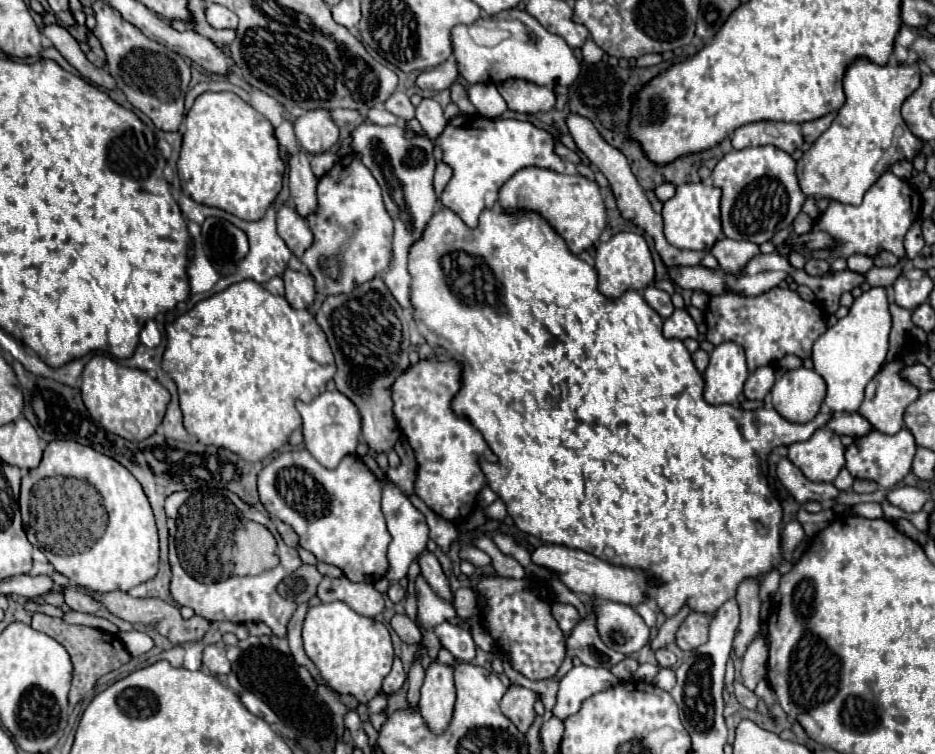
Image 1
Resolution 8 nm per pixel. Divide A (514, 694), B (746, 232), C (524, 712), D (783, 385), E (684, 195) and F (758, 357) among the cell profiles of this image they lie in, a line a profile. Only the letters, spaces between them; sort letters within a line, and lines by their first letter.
A C
B
D
E
F

